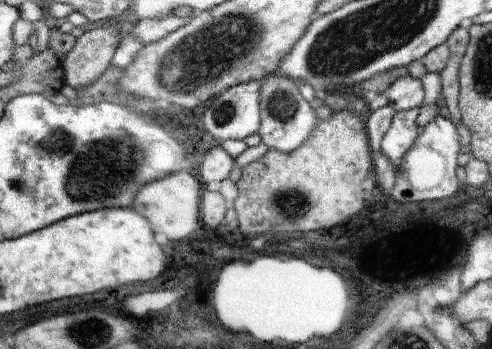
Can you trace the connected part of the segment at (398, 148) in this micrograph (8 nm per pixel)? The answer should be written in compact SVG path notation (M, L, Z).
M417 107L394 113L391 126L381 139L379 150L390 158L396 170L421 134L421 128L415 124L419 110Z

